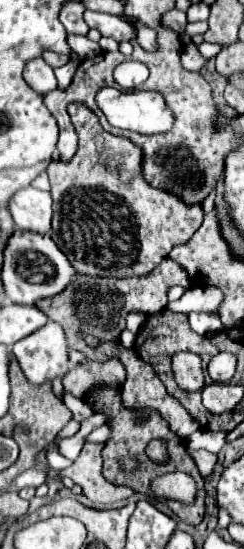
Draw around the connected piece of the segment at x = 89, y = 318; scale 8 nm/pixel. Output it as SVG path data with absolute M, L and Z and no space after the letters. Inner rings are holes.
M172 259L162 261L158 269L150 271L144 277L134 277L134 279L114 279L114 277L90 277L90 275L78 275L70 287L62 291L62 295L38 301L36 307L52 321L60 323L70 347L82 351L88 355L92 361L106 361L110 355L114 357L114 347L120 345L120 333L126 329L126 315L134 309L140 309L144 313L158 313L168 305L168 289L180 285L188 289L192 285L190 277L184 273L184 269L174 263ZM82 335L96 335L102 341L102 347L90 351Z

